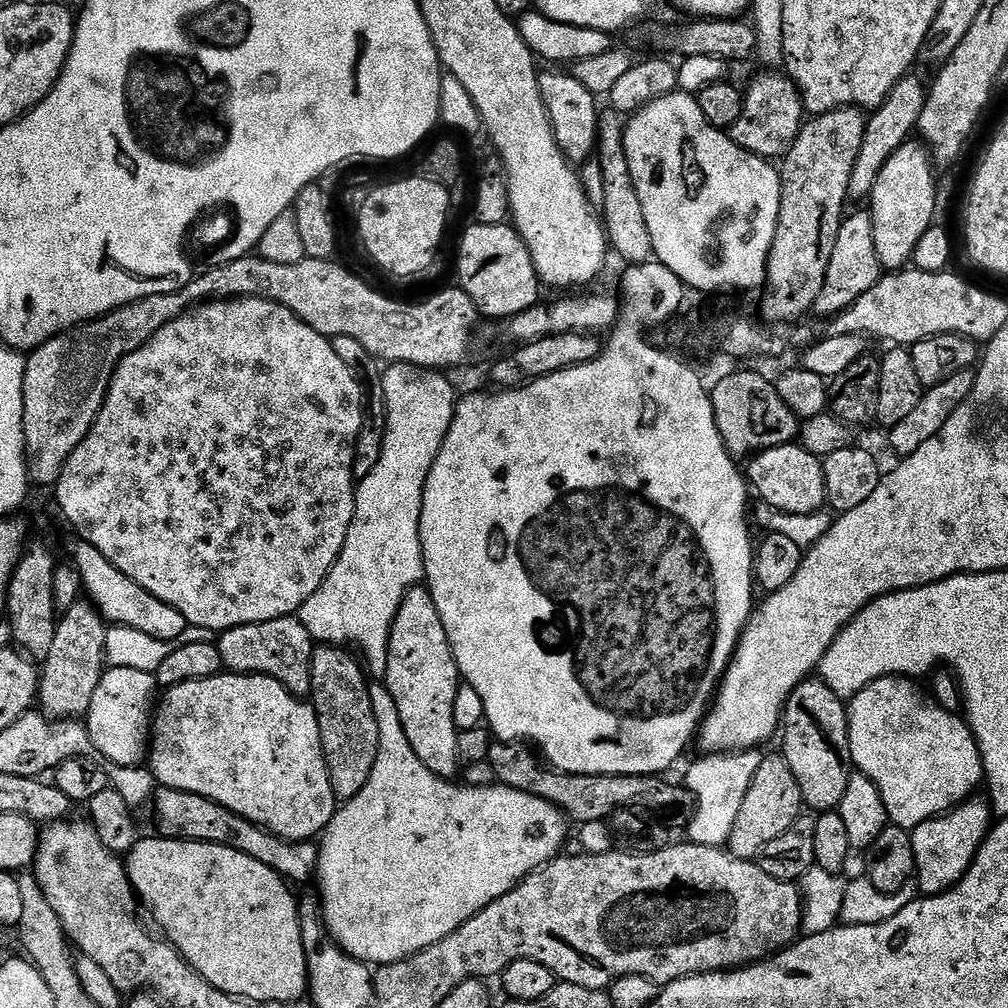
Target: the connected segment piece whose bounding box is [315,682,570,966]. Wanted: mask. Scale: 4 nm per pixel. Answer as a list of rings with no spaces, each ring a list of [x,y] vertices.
[[[372,682],[369,683],[368,689],[370,690],[370,706],[374,706],[374,718],[378,722],[378,758],[374,758],[374,770],[370,770],[370,778],[367,779],[366,786],[354,795],[354,798],[343,801],[337,807],[334,818],[330,818],[330,822],[324,827],[318,840],[320,853],[316,863],[315,879],[320,880],[318,896],[322,901],[324,924],[328,927],[331,936],[335,938],[337,946],[355,960],[361,960],[363,964],[379,966],[405,960],[442,942],[442,938],[446,938],[446,934],[454,934],[454,930],[458,930],[458,926],[470,922],[470,918],[474,918],[474,914],[478,914],[486,906],[490,906],[490,902],[502,898],[502,894],[517,888],[521,880],[525,880],[531,872],[543,868],[544,865],[561,855],[565,841],[570,836],[570,831],[568,831],[570,824],[563,811],[557,808],[552,800],[543,800],[540,796],[507,788],[502,783],[474,788],[467,787],[460,782],[452,784],[456,782],[443,776],[436,776],[434,770],[426,767],[422,758],[418,758],[418,754],[414,754],[400,725],[398,706],[394,706],[394,698],[390,698],[388,687],[383,682]]]

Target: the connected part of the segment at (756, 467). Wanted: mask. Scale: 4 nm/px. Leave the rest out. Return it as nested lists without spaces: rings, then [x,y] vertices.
[[[799,443],[783,444],[758,452],[747,464],[746,479],[751,491],[755,495],[757,492],[770,507],[780,512],[789,512],[792,516],[812,516],[820,507],[825,507],[828,495],[821,457],[810,454]]]

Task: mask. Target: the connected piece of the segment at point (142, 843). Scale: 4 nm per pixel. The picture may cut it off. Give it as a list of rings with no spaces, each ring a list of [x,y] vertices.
[[[153,834],[153,836],[146,837],[145,840],[144,837],[137,839],[136,845],[132,847],[126,857],[126,867],[139,903],[143,907],[145,904],[152,914],[153,922],[164,931],[161,933],[178,949],[184,960],[190,962],[190,966],[194,970],[198,970],[198,974],[202,974],[202,978],[206,978],[206,982],[218,986],[218,990],[222,990],[226,994],[241,996],[244,1000],[256,1000],[262,1006],[268,1006],[268,1004],[290,1006],[296,1000],[304,1000],[308,996],[308,963],[306,962],[306,950],[302,950],[302,926],[300,925],[298,896],[297,893],[294,894],[288,889],[291,888],[289,881],[279,876],[274,870],[270,870],[270,866],[262,866],[262,862],[257,862],[256,859],[250,858],[246,854],[238,854],[238,850],[230,850],[226,846],[207,844],[201,840],[173,840]]]

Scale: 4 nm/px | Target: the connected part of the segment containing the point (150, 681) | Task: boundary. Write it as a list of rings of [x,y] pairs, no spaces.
[[[109,667],[91,695],[90,706],[84,716],[84,725],[90,734],[93,749],[104,756],[109,763],[124,767],[137,767],[143,763],[148,752],[151,737],[151,717],[154,712],[158,685],[151,672],[131,669],[130,667]]]

